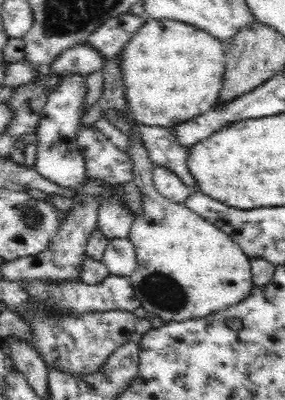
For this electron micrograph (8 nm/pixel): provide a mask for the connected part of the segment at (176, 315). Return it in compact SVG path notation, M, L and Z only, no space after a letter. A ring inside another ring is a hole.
M130 139L128 154L133 162L134 182L141 192L142 213L137 215L130 227L128 238L131 240L137 256L135 271L128 277L132 288L141 302L141 307L153 316L159 316L164 322L183 321L191 317L205 317L207 313L225 309L243 301L254 283L249 267L249 258L241 246L223 230L219 231L211 222L192 213L183 204L163 198L151 179L153 164L147 156L147 150L139 139Z

